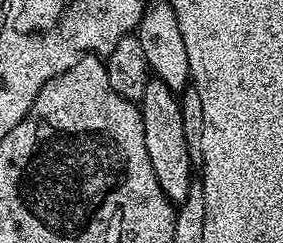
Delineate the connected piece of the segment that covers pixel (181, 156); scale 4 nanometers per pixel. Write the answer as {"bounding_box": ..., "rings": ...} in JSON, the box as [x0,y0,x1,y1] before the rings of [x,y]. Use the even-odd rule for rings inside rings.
{"bounding_box":[140,78,196,202],"rings":[[[150,78],[144,86],[140,107],[144,122],[144,146],[148,146],[148,159],[152,161],[152,170],[156,170],[156,180],[168,199],[181,202],[186,199],[192,183],[190,175],[195,175],[196,168],[189,162],[179,93],[173,92],[162,80]]]}

